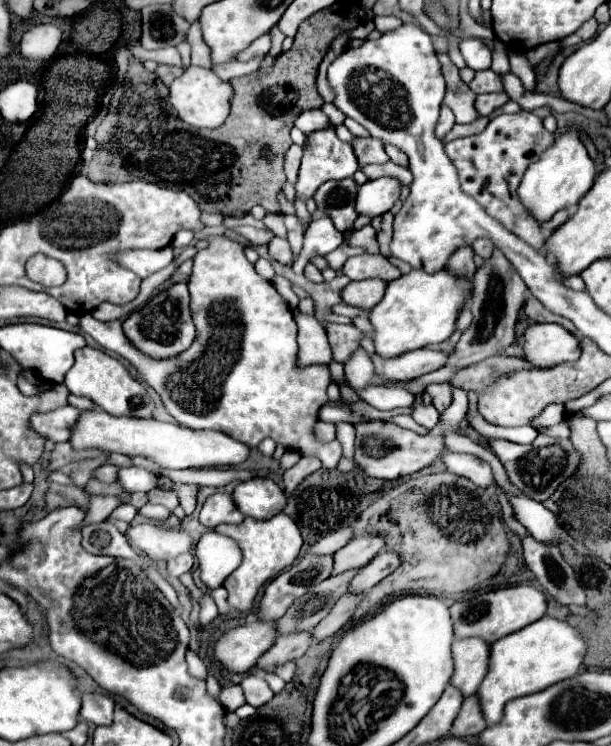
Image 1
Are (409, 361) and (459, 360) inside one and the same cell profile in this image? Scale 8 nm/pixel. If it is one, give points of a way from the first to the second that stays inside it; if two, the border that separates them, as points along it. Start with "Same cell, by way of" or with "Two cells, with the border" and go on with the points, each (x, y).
Two cells, with the border (440, 369), (443, 368), (449, 362), (452, 353)

